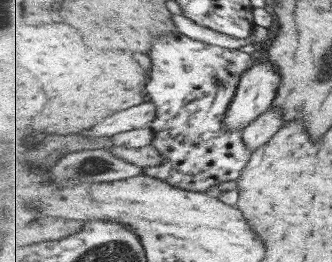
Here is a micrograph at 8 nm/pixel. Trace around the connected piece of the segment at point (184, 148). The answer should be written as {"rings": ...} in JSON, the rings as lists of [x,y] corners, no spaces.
{"rings":[[[184,34],[179,37],[159,37],[151,51],[151,71],[148,73],[150,79],[146,91],[150,101],[157,105],[157,116],[149,125],[149,129],[155,135],[152,145],[165,157],[165,162],[155,167],[144,167],[142,174],[166,181],[172,187],[194,192],[209,192],[211,187],[239,179],[254,151],[247,148],[243,140],[243,128],[229,130],[223,123],[229,105],[233,104],[237,89],[240,87],[243,74],[253,67],[254,63],[255,59],[250,53],[244,53],[239,49],[227,49]]]}

